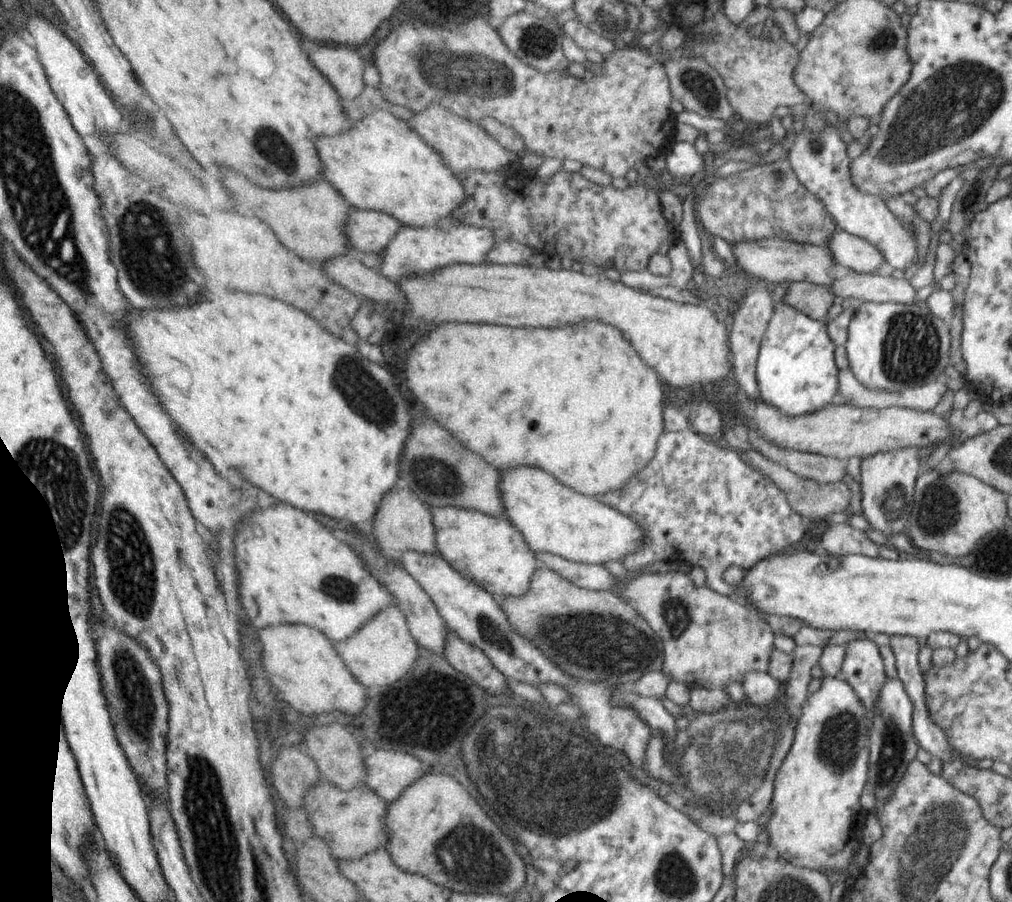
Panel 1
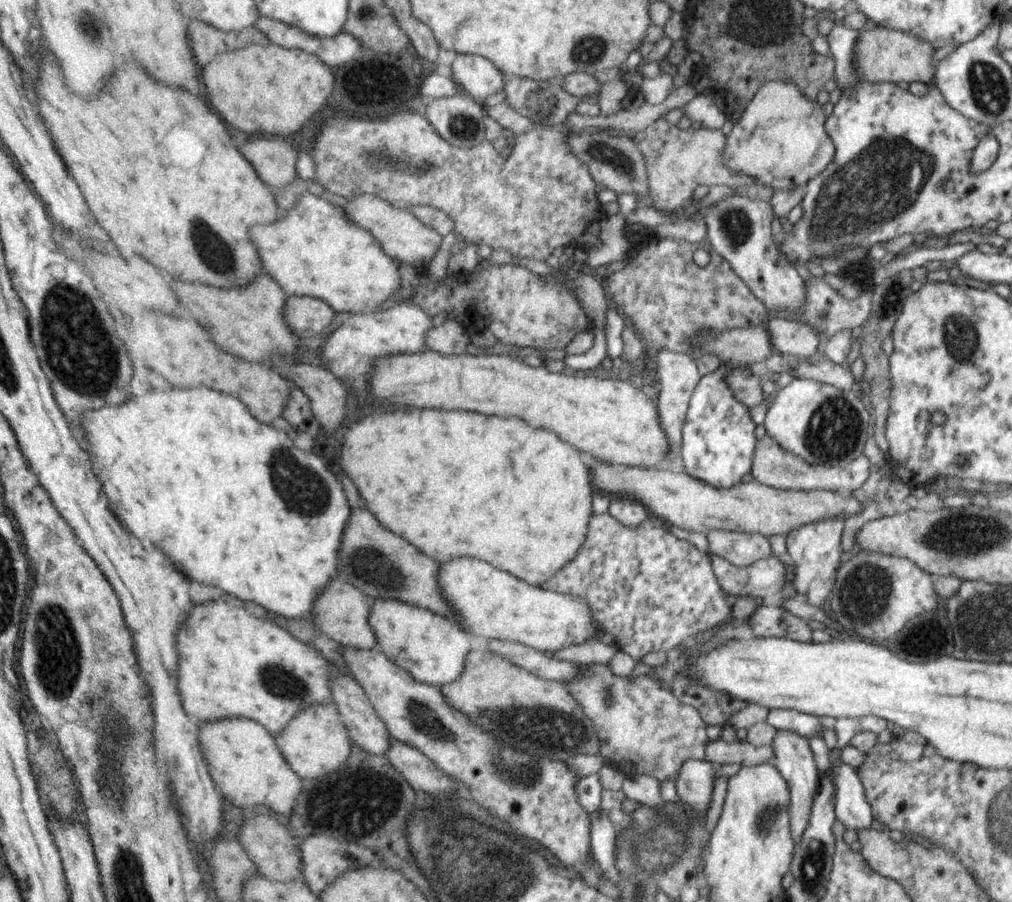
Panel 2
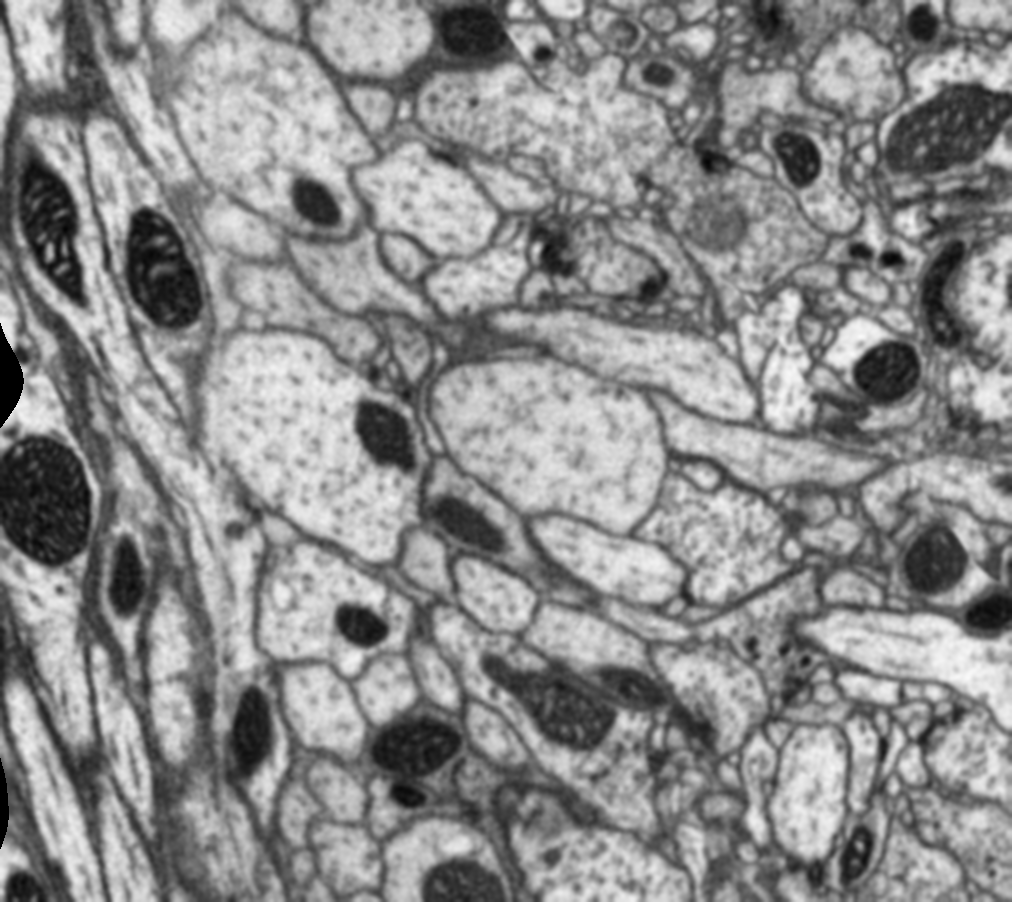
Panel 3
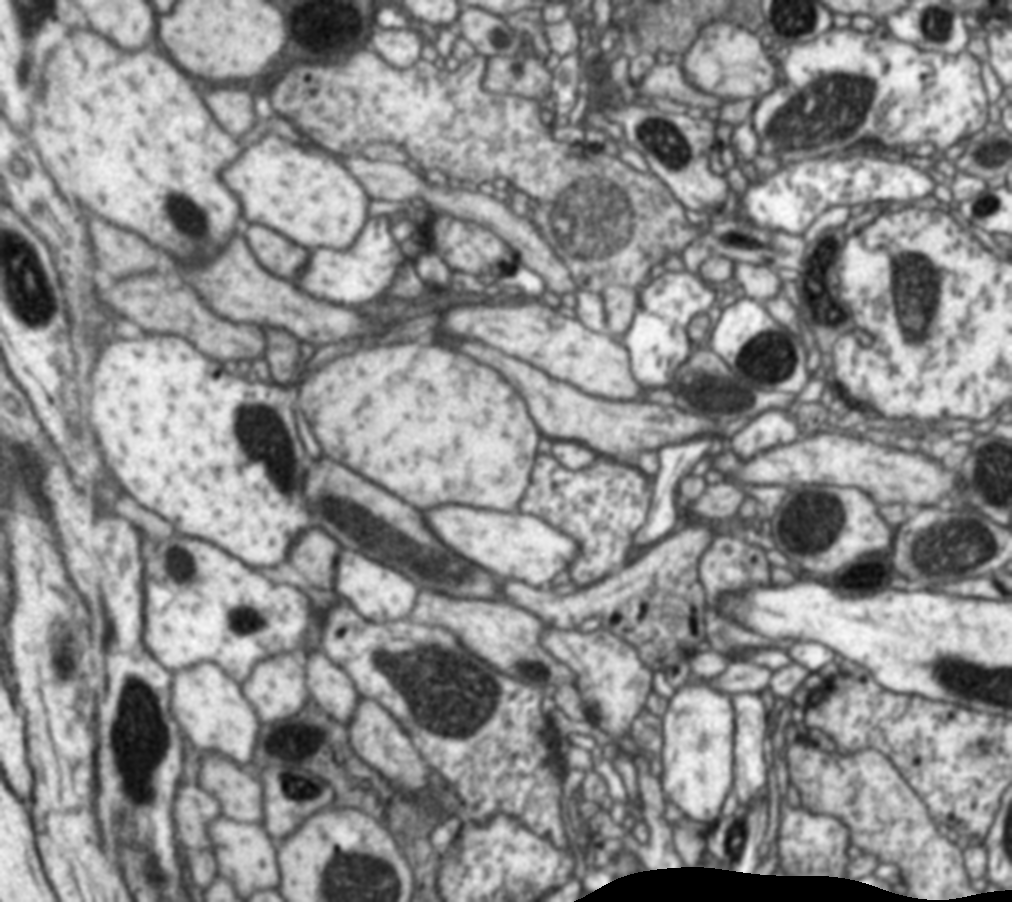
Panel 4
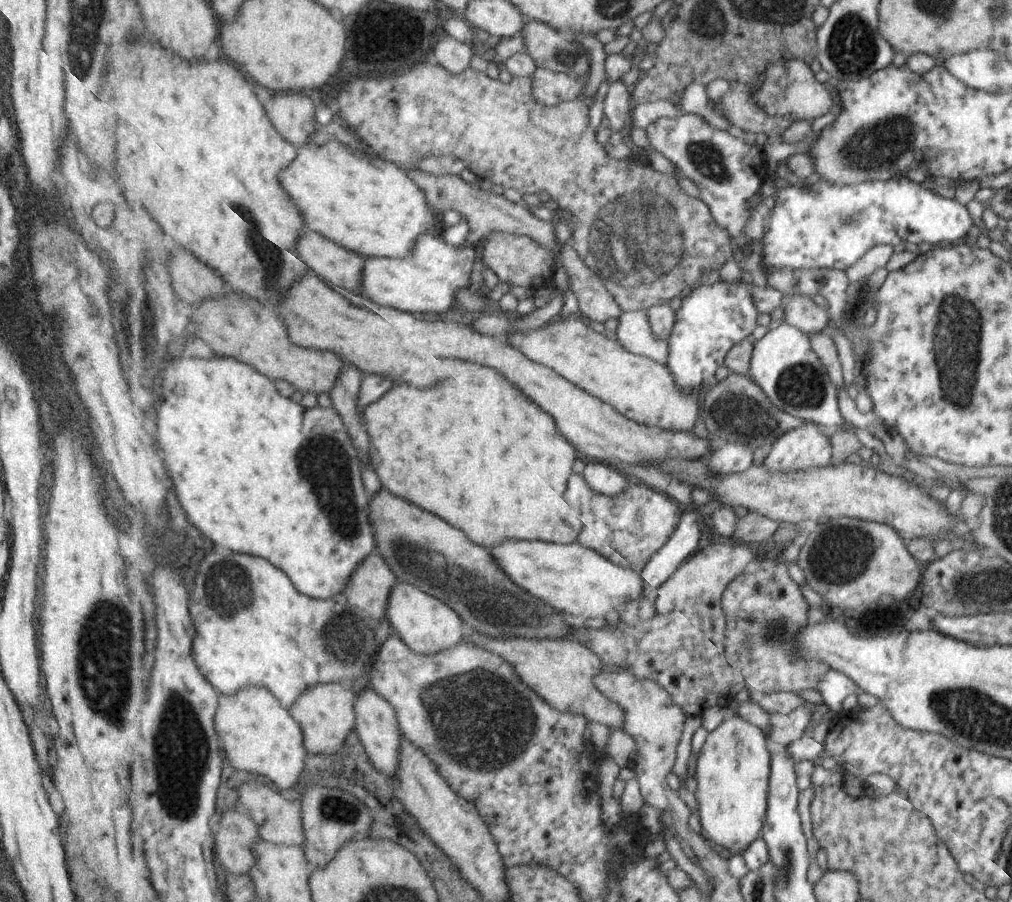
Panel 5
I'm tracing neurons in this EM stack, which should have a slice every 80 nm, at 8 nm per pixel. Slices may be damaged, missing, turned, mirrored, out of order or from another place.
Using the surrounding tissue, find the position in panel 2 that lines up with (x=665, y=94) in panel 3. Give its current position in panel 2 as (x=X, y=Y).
(x=595, y=163)

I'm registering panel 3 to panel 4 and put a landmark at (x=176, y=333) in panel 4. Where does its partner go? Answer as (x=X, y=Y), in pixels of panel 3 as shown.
(x=315, y=338)

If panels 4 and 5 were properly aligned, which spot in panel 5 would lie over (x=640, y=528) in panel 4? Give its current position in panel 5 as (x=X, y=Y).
(x=665, y=551)

